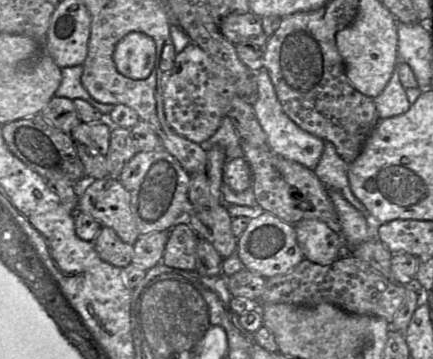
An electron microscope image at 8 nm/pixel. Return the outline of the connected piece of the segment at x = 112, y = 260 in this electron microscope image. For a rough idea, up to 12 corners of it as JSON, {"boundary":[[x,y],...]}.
{"boundary":[[110,227],[94,240],[99,257],[125,268],[133,263],[134,247]]}

